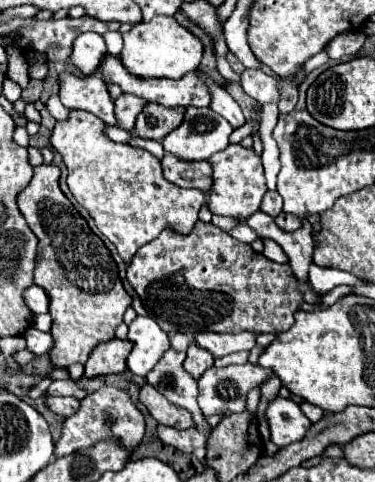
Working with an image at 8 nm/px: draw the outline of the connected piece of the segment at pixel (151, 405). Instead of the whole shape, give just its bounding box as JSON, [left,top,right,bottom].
[140,384,194,430]

